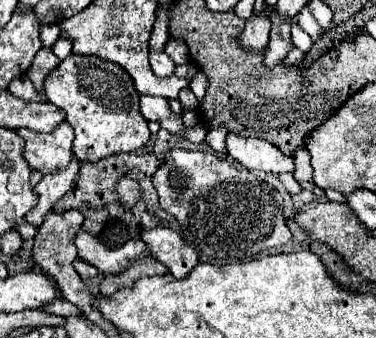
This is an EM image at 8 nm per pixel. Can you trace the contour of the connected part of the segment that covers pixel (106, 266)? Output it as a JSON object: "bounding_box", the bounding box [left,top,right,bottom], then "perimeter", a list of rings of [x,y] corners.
{"bounding_box":[73,227,151,273],"perimeter":[[[83,227],[77,231],[73,243],[77,247],[77,257],[97,267],[101,273],[125,271],[135,259],[143,255],[151,255],[147,249],[143,249],[143,241],[127,241],[119,249],[107,249],[93,235],[89,235]]]}

